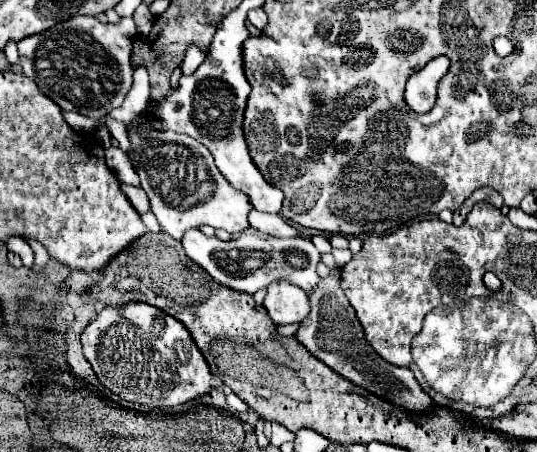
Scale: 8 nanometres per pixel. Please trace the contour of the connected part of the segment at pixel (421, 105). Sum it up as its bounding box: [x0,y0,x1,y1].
[406,56,450,114]

